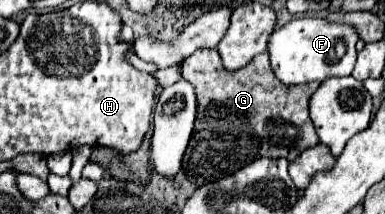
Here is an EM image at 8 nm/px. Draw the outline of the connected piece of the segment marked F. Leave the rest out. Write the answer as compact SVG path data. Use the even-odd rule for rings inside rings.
M299 17L285 27L275 29L269 37L271 67L277 79L287 85L299 85L307 81L325 81L329 77L350 76L357 60L357 31L345 23L333 23L319 17Z

